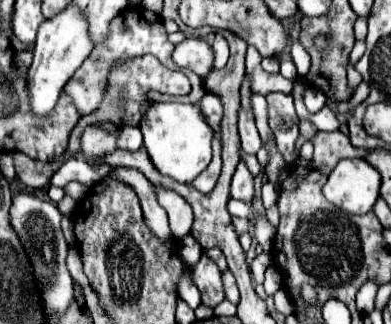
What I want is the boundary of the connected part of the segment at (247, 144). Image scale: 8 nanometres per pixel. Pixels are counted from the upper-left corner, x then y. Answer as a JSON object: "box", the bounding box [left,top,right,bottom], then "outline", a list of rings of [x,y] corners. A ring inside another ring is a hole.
{"box":[238,109,262,155],"outline":[[[244,109],[240,111],[238,131],[240,131],[240,139],[242,139],[242,151],[248,155],[256,155],[262,141],[260,141],[258,129],[254,125],[254,115],[250,111],[244,111]]]}

